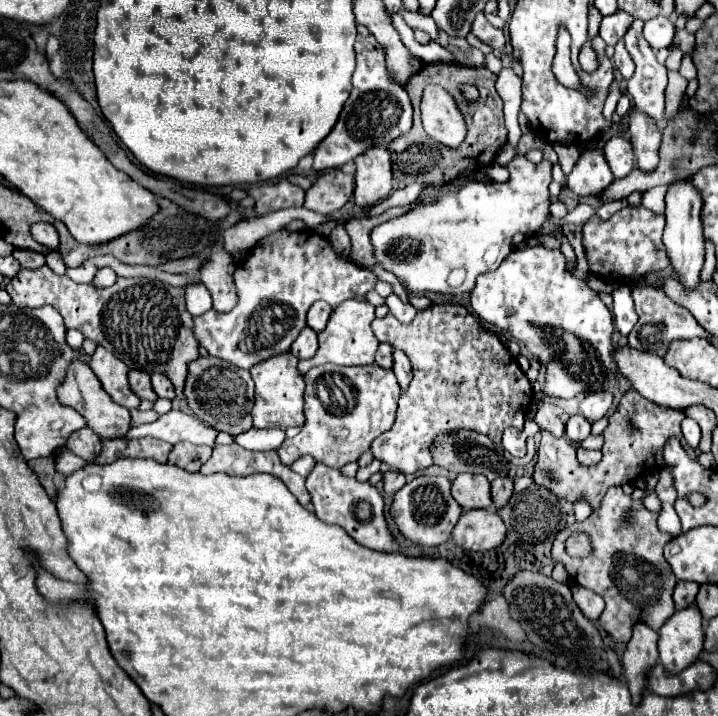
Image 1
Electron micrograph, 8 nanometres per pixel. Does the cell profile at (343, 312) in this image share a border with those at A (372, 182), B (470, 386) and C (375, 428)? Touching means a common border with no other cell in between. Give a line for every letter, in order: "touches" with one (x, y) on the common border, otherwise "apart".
A: apart
B: touches (373, 331)
C: touches (338, 365)

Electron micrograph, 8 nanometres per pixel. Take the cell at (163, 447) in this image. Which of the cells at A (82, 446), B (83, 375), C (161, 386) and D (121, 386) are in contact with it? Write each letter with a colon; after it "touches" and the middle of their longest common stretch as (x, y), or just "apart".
A: touches (100, 453)
B: touches (113, 439)
C: apart
D: apart

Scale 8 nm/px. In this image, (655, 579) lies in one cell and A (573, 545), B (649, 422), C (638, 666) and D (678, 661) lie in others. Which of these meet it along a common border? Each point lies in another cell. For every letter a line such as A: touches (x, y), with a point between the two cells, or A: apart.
A: touches (588, 540)
B: touches (605, 493)
C: touches (643, 623)
D: touches (666, 619)

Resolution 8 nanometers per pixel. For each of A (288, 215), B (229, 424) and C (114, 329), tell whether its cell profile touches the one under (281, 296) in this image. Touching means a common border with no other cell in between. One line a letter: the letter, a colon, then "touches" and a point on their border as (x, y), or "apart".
A: touches (265, 236)
B: touches (228, 362)
C: touches (194, 333)

